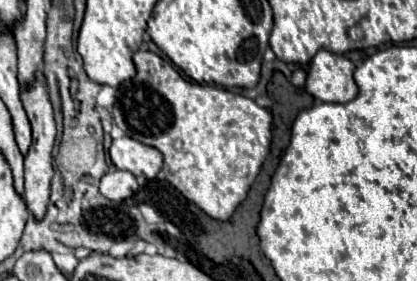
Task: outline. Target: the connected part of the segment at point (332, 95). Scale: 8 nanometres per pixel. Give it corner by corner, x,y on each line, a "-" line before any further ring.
322,49
310,61
304,89
324,103
348,103
358,95
352,73
354,63
350,59

